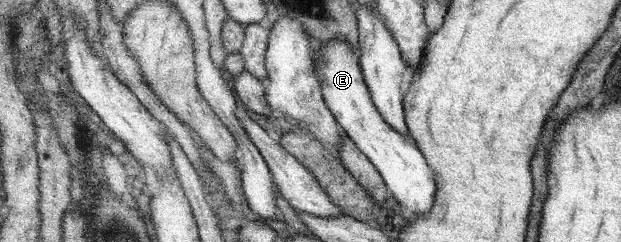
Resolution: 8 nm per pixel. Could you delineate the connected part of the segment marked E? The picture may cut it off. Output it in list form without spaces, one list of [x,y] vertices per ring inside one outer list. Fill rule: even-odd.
[[[341,39],[329,43],[328,46],[322,46],[319,53],[315,53],[317,74],[322,83],[327,107],[331,108],[348,136],[379,170],[394,198],[417,215],[429,213],[438,193],[434,167],[431,167],[426,155],[419,149],[418,143],[410,133],[405,135],[387,123],[375,105],[359,58],[351,49],[351,45]]]

